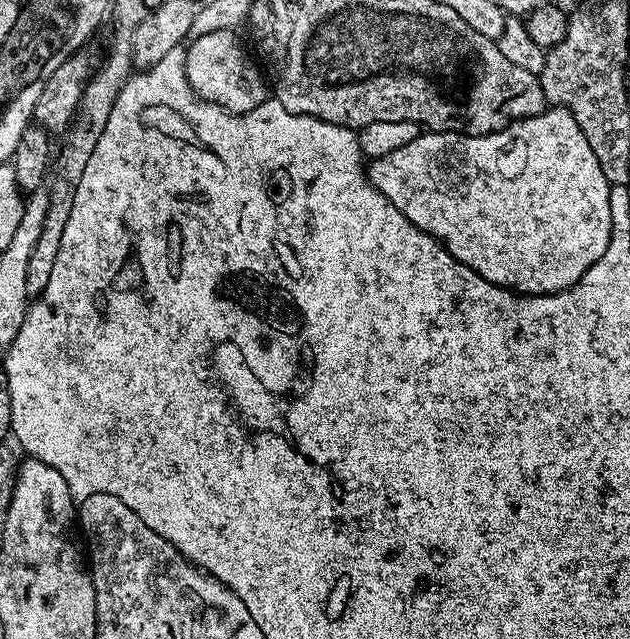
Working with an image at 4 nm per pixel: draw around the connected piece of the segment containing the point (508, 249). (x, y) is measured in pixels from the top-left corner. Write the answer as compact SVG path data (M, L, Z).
M551 106L538 115L527 119L516 119L504 129L493 131L487 135L459 135L457 131L432 131L427 130L426 135L418 135L407 143L391 149L387 155L379 159L369 160L368 182L372 184L412 225L416 225L424 233L438 240L454 259L468 265L480 277L492 281L498 287L508 287L512 291L524 295L555 295L558 291L566 291L580 281L584 272L596 265L600 257L604 257L604 249L608 249L608 241L612 238L612 209L610 208L611 184L604 177L604 169L600 169L600 161L596 153L592 153L592 145L588 145L588 137L580 129L576 117L565 107Z

